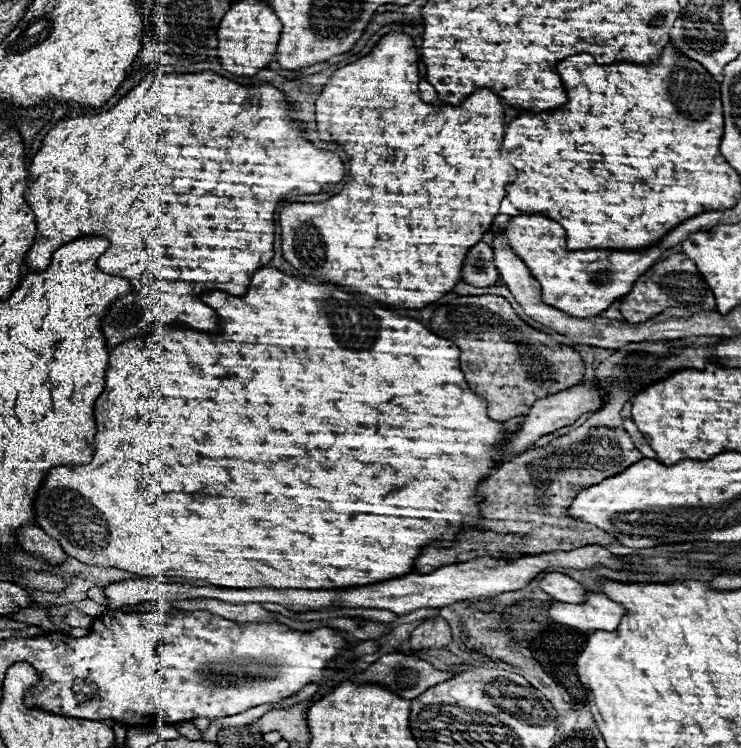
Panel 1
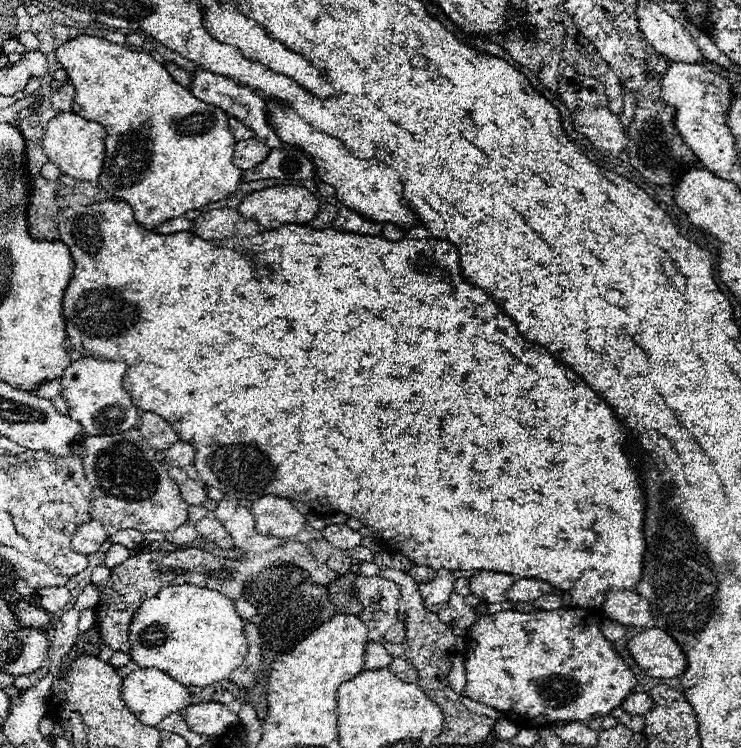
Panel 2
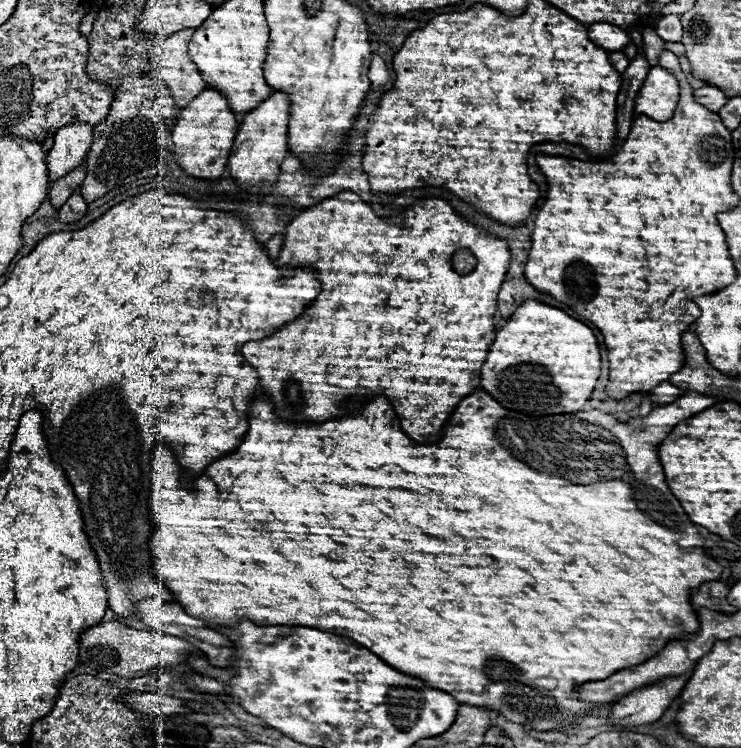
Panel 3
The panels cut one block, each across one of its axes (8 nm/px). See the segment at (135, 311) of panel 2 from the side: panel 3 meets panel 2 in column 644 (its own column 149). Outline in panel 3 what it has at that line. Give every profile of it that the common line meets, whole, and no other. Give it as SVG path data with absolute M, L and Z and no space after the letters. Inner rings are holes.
M474 392L456 406L448 418L444 436L438 442L418 444L402 432L400 420L384 396L364 404L352 416L322 424L290 424L278 420L272 412L270 400L262 396L250 404L250 428L242 444L232 454L210 464L196 482L192 482L196 492L194 488L182 488L182 468L170 448L162 442L156 446L151 459L149 495L149 508L152 508L156 522L156 532L152 536L156 570L184 610L190 616L200 616L204 622L232 628L248 618L258 626L306 626L348 636L380 656L392 668L408 676L420 676L424 684L448 692L460 704L476 704L478 708L494 710L514 724L528 724L532 730L568 732L582 716L602 710L592 704L574 704L574 696L566 694L572 694L576 684L584 684L584 680L604 680L604 676L612 676L612 672L618 672L620 668L642 664L648 656L654 656L664 648L666 640L680 638L682 634L700 628L698 614L690 602L692 592L704 582L720 580L724 568L704 548L704 538L698 534L696 524L692 524L692 520L686 524L686 512L666 486L658 446L678 422L710 408L712 404L716 404L714 398L690 392L672 404L654 408L644 418L632 418L632 422L620 422L616 416L600 410L532 418L502 408L486 392Z

